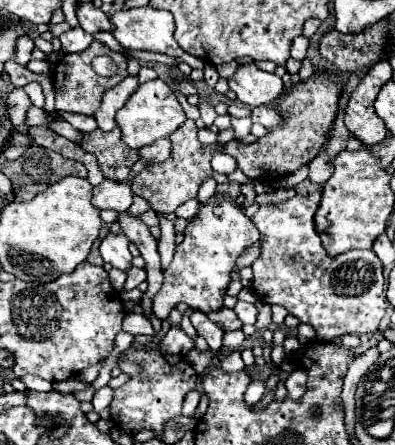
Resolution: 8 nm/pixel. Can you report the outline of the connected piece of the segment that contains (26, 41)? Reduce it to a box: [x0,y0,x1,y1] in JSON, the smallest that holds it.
[16,35,34,65]

